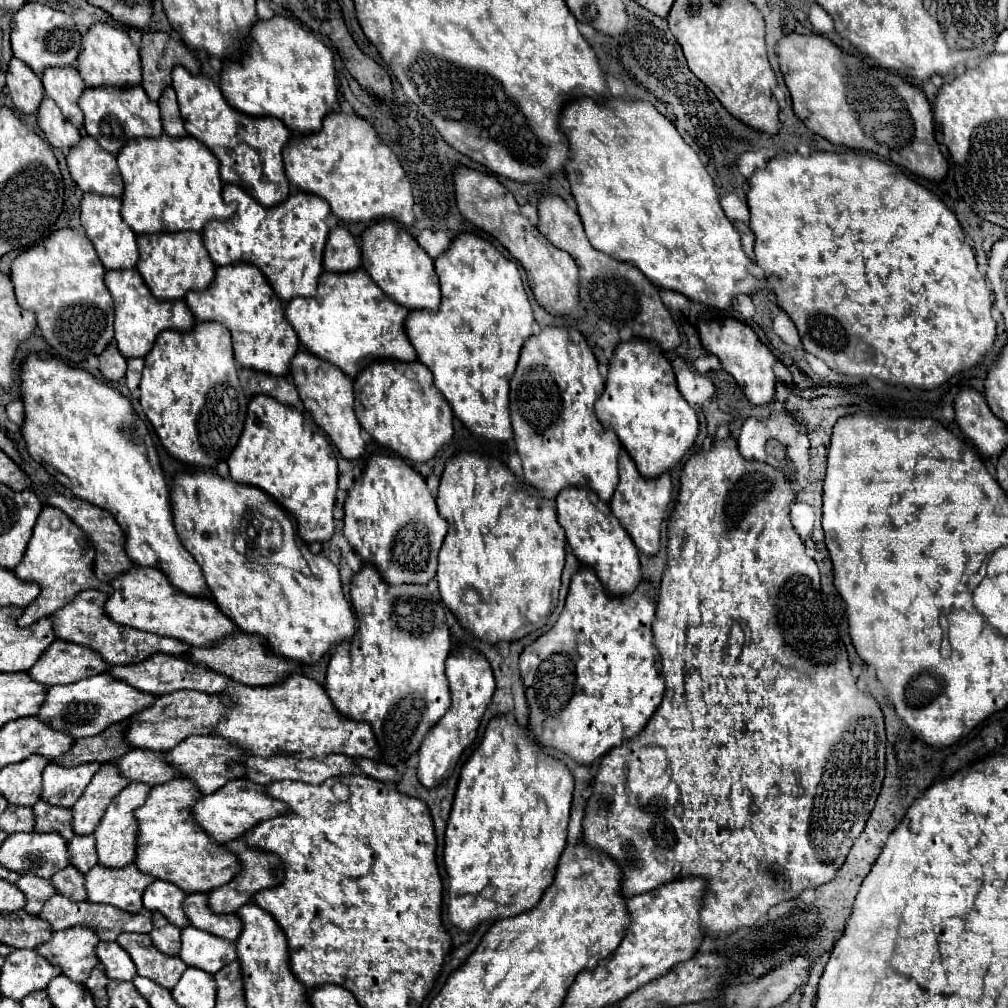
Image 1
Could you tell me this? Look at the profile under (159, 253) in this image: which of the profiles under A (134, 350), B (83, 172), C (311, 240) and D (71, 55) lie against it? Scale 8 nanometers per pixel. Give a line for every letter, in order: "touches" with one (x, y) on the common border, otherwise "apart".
A: touches (151, 291)
B: apart
C: touches (206, 250)
D: apart

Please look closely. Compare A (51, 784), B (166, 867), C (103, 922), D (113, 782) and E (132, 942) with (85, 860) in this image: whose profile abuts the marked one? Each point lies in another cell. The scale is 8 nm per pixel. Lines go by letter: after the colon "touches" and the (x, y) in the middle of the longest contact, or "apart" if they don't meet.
A: apart
B: apart
C: apart
D: touches (83, 834)
E: apart

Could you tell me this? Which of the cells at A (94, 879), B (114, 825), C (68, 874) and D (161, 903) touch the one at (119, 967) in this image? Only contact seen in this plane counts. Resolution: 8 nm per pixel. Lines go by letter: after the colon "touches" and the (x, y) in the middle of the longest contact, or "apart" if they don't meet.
A: apart
B: apart
C: apart
D: apart

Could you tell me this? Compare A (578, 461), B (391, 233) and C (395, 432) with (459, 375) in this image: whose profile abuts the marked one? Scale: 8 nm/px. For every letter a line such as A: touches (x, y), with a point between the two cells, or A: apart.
A: touches (509, 385)
B: touches (439, 290)
C: touches (436, 386)

